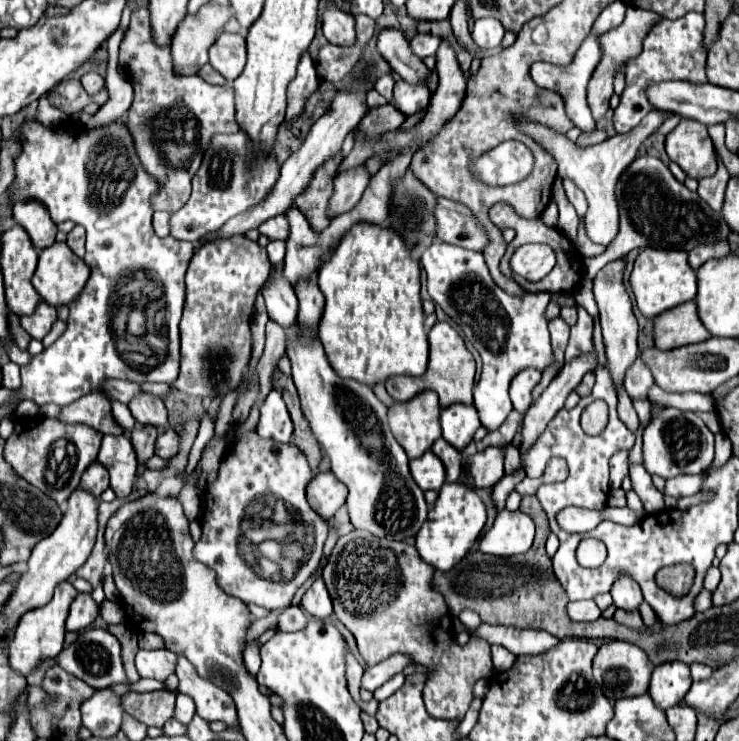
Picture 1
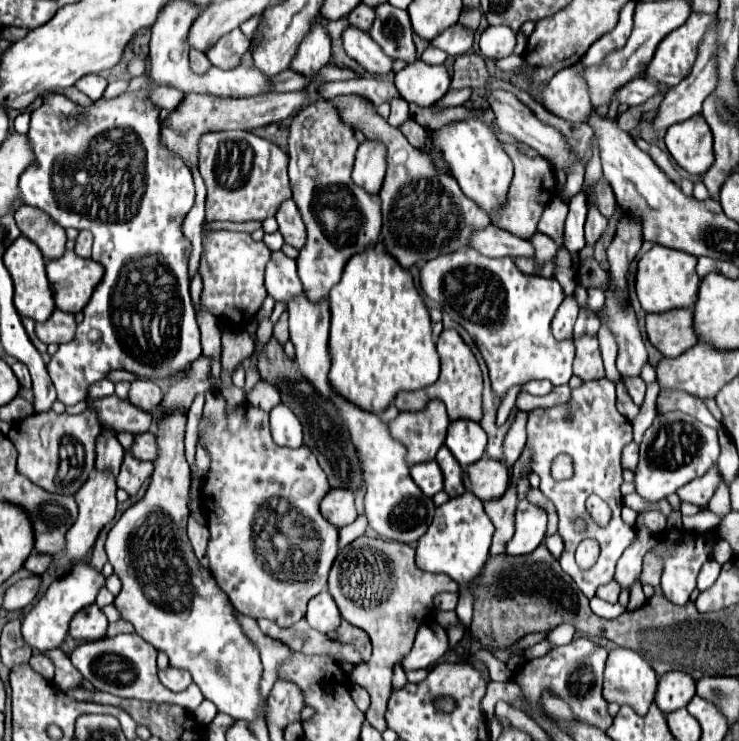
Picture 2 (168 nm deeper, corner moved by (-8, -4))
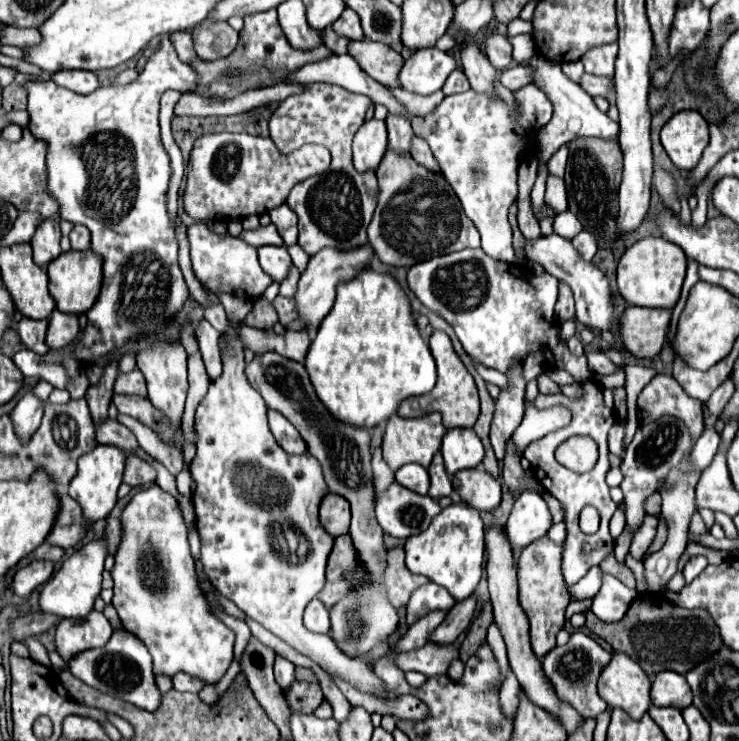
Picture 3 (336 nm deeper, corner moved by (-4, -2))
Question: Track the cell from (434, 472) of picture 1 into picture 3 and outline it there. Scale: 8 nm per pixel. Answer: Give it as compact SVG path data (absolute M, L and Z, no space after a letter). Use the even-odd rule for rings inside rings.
M416 463L400 467L394 473L394 481L400 483L400 485L404 485L406 489L412 489L414 493L420 493L420 495L426 495L428 487L430 487L428 471L424 467L420 467L420 465L416 465Z

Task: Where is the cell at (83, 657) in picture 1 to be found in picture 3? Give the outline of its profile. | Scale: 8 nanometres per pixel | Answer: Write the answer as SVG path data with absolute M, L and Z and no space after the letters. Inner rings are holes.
M124 629L114 631L110 641L104 647L88 649L88 651L76 655L68 663L68 669L72 671L74 677L84 681L86 685L90 685L110 697L124 699L140 709L156 711L160 705L160 691L154 683L154 673L152 673L152 657L150 657L146 645Z

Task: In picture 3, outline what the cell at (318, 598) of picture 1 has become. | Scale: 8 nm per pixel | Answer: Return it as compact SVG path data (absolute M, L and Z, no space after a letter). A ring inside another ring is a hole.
M312 599L304 613L304 625L312 633L330 633L330 617L328 609L322 605L322 601Z

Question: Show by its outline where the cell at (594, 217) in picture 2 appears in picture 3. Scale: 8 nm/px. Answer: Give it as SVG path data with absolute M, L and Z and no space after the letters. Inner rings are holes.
M582 231L578 237L572 239L572 245L580 253L580 257L584 257L584 261L592 261L592 257L596 253L596 239L594 239L592 233Z

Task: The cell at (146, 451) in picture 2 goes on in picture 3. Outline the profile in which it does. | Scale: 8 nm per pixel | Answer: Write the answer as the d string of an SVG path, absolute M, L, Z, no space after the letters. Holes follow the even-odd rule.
M114 419L94 423L94 429L96 429L96 441L98 443L116 445L116 447L124 449L126 453L132 453L132 449L138 447L138 441L136 441L134 433L128 427L124 427L122 423L114 421Z

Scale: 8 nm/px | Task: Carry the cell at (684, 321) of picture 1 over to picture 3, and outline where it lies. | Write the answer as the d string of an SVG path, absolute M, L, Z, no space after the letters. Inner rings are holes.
M628 307L620 315L620 337L624 351L640 359L652 359L666 343L668 325L668 309Z

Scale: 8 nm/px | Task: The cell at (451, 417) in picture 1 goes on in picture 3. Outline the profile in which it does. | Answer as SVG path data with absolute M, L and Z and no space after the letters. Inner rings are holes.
M474 429L446 431L440 453L444 457L444 467L448 475L454 475L460 469L478 467L484 459L484 447L476 437Z

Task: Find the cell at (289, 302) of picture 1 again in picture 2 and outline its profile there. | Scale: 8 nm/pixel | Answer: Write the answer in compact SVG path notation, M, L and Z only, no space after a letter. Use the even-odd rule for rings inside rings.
M282 251L272 253L266 265L266 291L276 303L286 305L302 291L302 283L296 275L296 261L288 259Z

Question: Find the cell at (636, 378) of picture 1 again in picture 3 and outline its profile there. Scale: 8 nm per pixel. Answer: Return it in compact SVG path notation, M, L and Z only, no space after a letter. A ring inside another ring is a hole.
M552 233L548 237L536 239L534 243L526 241L526 255L528 255L528 259L538 261L556 279L566 281L572 287L574 299L576 299L576 319L582 325L586 325L594 331L610 331L610 325L612 325L612 291L610 291L608 279L598 267L580 259L578 251L572 247L572 243L568 239Z

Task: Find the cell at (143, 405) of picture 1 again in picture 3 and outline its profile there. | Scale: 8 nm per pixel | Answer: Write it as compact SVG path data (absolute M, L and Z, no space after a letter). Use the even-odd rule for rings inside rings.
M134 369L132 373L120 373L118 379L116 379L116 383L114 383L114 393L146 397L146 381L144 381L144 375L138 369Z

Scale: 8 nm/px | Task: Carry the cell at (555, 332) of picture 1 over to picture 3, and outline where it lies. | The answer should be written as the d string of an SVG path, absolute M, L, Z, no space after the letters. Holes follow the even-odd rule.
M560 281L560 295L558 295L558 303L556 303L556 321L564 323L570 317L574 317L574 297L572 297L572 291L568 289L568 285L564 285L564 281Z

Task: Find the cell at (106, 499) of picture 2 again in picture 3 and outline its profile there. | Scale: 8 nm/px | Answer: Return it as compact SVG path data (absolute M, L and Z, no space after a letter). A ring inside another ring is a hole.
M96 445L96 449L92 449L92 453L86 453L84 457L80 457L78 473L70 481L68 495L74 497L82 505L84 517L90 523L104 519L112 511L112 507L116 505L116 491L122 483L124 461L126 461L126 453L116 449L116 445Z

